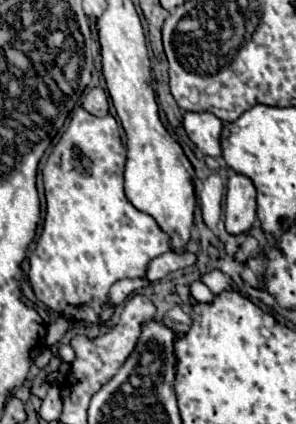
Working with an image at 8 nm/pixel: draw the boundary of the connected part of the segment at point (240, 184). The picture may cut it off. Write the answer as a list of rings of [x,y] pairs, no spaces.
[[[232,174],[226,192],[226,212],[224,222],[228,234],[244,234],[257,220],[256,190],[250,178],[242,174]]]

